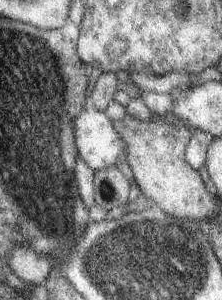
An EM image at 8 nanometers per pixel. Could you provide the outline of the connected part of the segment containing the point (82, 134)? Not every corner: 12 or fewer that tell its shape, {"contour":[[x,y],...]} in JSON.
{"contour":[[88,105],[71,125],[77,157],[111,167],[123,141],[104,112]]}

